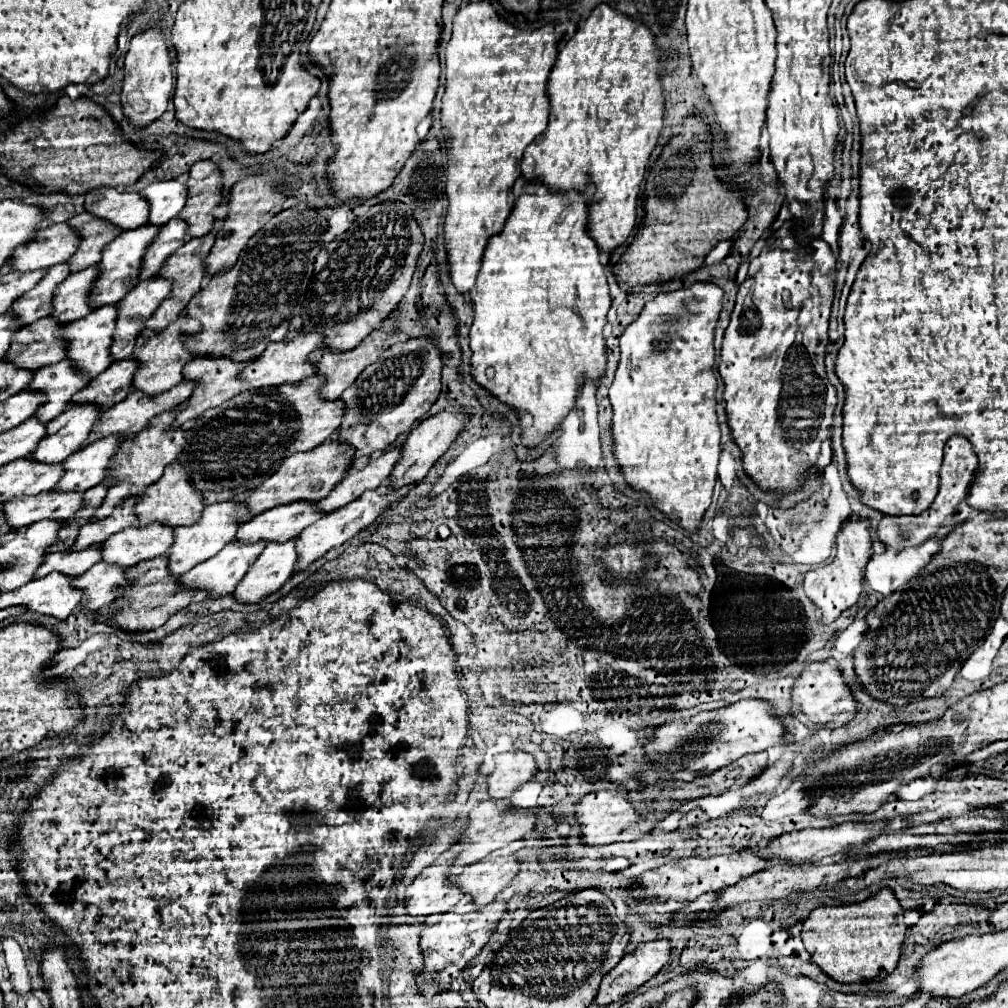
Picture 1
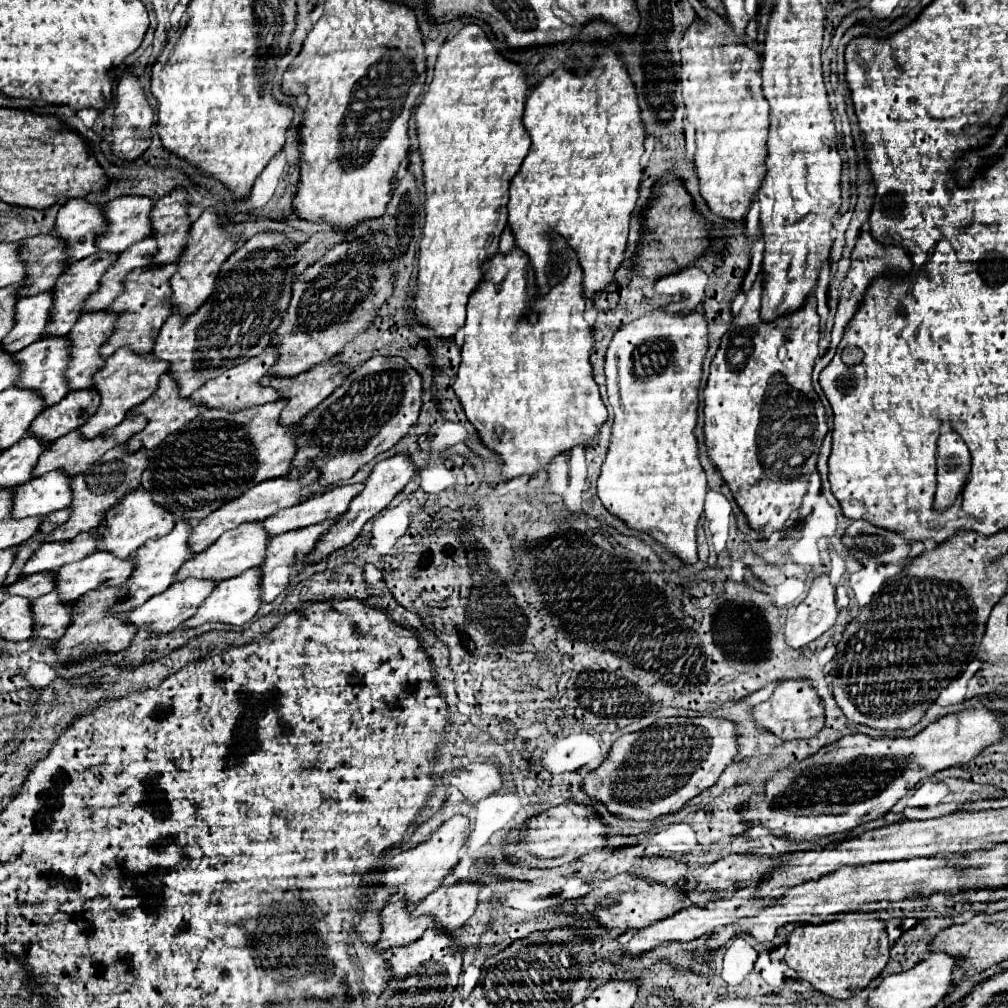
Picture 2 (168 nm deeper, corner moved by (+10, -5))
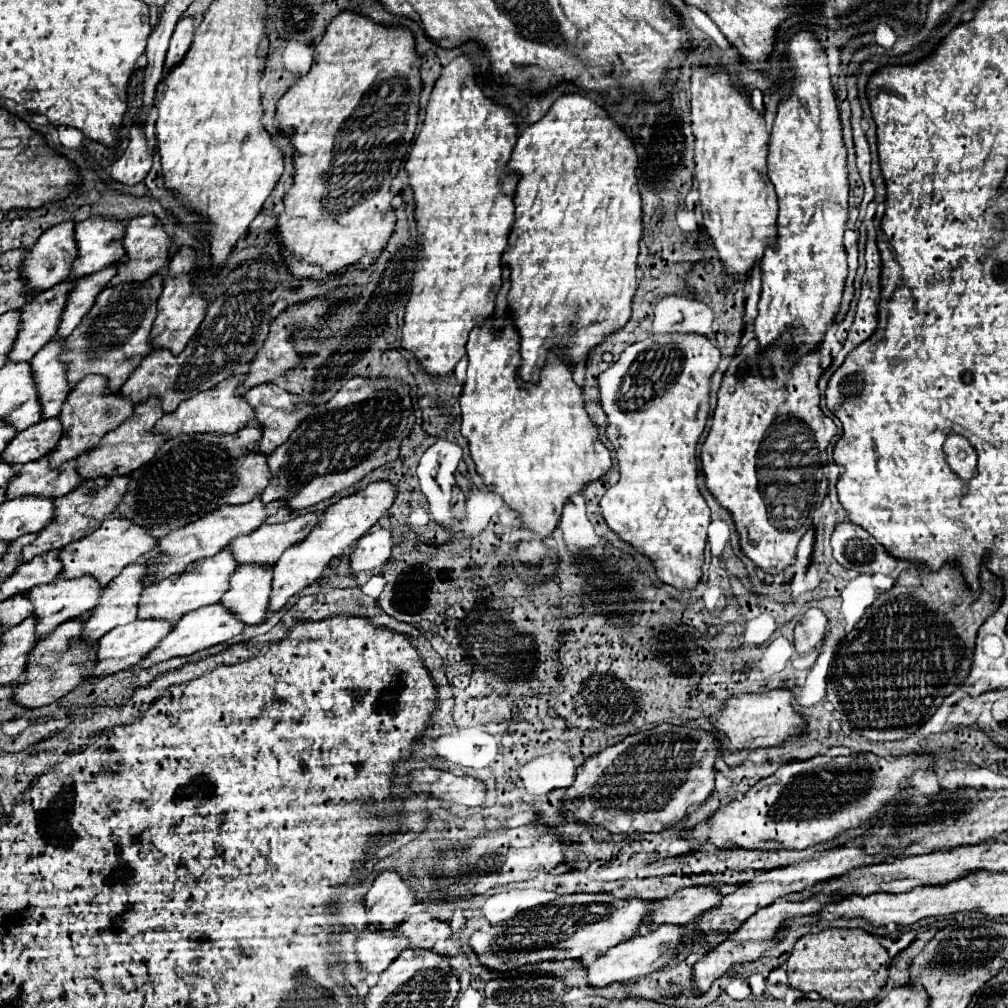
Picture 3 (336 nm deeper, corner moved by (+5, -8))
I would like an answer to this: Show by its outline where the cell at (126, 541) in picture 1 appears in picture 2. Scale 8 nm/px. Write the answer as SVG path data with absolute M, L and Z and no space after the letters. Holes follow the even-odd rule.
M96 550L88 558L80 562L72 562L62 566L58 576L58 592L60 600L74 602L88 590L96 590L100 586L120 586L128 580L132 572L132 558L114 558L106 550Z

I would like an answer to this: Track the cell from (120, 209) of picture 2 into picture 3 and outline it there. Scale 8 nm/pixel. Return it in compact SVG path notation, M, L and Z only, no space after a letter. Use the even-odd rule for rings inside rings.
M91 217L87 221L77 223L75 237L77 237L77 253L81 259L73 261L73 273L65 281L73 281L73 277L91 275L117 259L123 259L123 241L125 235L125 221L117 219L103 219Z

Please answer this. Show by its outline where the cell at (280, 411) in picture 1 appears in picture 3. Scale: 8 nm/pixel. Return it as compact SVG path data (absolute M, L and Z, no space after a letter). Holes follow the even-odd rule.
M245 427L233 435L181 435L165 441L155 453L153 461L145 463L141 469L129 475L129 489L125 491L117 513L137 521L143 529L161 529L171 531L191 521L203 517L209 511L215 511L223 505L243 505L255 499L269 483L267 455L263 453L245 453L249 443L255 443L261 437L261 427Z

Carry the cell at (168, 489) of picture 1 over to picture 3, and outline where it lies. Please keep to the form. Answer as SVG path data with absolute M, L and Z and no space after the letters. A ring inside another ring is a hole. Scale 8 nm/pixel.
M111 517L101 523L99 529L89 533L87 537L69 543L65 549L59 551L57 559L63 563L61 573L57 579L77 579L83 575L91 575L95 581L99 581L101 587L105 587L117 573L123 571L125 565L135 563L139 557L155 549L157 539L151 537L151 531L123 519L123 517Z

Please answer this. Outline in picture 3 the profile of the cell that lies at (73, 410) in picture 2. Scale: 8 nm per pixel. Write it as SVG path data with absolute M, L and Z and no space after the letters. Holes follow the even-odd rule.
M59 417L43 419L37 425L31 425L29 429L17 433L17 437L13 437L13 441L9 443L9 449L1 453L1 461L9 461L9 465L37 461L57 445L61 433L63 427Z

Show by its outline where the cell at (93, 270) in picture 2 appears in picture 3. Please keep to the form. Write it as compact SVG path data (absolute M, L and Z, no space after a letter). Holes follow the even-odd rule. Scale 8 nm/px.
M75 281L53 285L51 289L35 295L29 305L21 307L21 333L17 333L9 361L31 361L31 357L49 343L57 333L65 299L73 285Z

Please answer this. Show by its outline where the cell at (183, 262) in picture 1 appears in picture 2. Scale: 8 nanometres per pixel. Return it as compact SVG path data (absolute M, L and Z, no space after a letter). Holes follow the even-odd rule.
M172 262L172 264L160 264L160 266L144 268L140 274L136 270L128 274L128 278L124 280L124 284L126 284L124 294L118 296L108 306L108 310L112 310L112 312L124 312L124 316L118 320L118 324L114 328L114 334L102 346L100 354L110 356L120 346L128 346L128 348L132 348L138 354L152 352L152 346L156 344L156 338L158 338L158 332L160 332L164 320L172 314L172 306L170 306L170 296L172 296L170 278L172 278L172 274L176 270L178 270L178 262Z

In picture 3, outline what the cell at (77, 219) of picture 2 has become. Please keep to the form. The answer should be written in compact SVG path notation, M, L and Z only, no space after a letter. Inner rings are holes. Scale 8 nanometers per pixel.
M61 223L57 227L47 229L39 241L35 245L31 245L23 257L21 263L21 279L25 283L25 293L33 293L33 291L45 291L57 283L61 283L69 271L71 271L71 263L77 257L77 245L73 239L73 227L75 223Z

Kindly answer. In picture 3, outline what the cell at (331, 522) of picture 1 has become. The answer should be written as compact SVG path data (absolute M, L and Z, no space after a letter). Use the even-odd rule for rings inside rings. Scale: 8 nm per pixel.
M239 565L229 579L229 589L221 597L221 605L245 625L255 625L265 617L271 595L271 567Z

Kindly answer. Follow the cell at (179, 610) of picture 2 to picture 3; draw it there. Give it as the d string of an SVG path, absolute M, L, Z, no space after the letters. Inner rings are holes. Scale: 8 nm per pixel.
M135 619L129 625L123 627L115 627L109 633L105 633L99 639L99 647L97 647L97 657L95 657L95 669L87 673L87 681L97 681L101 677L119 673L131 665L137 665L147 653L149 649L157 647L157 643L169 633L169 629L173 629L171 621L161 621L161 619Z

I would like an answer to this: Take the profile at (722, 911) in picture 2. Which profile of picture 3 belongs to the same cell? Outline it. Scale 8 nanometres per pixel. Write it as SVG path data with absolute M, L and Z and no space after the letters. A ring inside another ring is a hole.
M661 925L659 929L647 933L647 935L635 935L629 941L623 941L621 945L615 945L613 949L601 953L589 967L587 967L587 985L591 987L607 987L611 983L627 983L635 977L649 975L657 969L661 969L669 959L675 957L675 951L685 945L685 941L693 941L689 937L693 933L691 925Z

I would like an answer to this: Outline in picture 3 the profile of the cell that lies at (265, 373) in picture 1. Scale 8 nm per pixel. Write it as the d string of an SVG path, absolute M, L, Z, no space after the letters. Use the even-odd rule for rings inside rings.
M227 379L215 385L213 389L201 391L191 399L181 401L177 411L167 413L157 421L155 433L161 433L165 439L173 439L177 435L189 435L189 433L237 433L239 429L251 423L255 411L243 397L235 397L235 387L237 387L235 379Z

